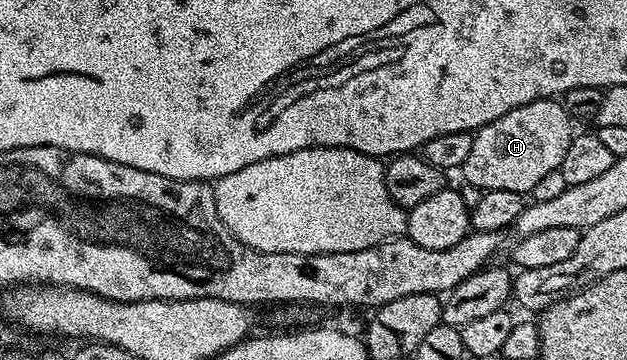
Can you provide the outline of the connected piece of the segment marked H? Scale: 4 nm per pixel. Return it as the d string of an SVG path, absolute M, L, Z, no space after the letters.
M558 98L538 99L529 105L521 105L505 117L497 117L497 121L489 121L489 125L480 127L474 132L475 140L469 157L465 157L461 168L462 177L466 182L477 185L480 191L493 189L509 189L520 193L531 193L534 185L554 170L559 169L561 161L565 161L565 153L569 149L573 138L573 120L567 114L562 102Z

